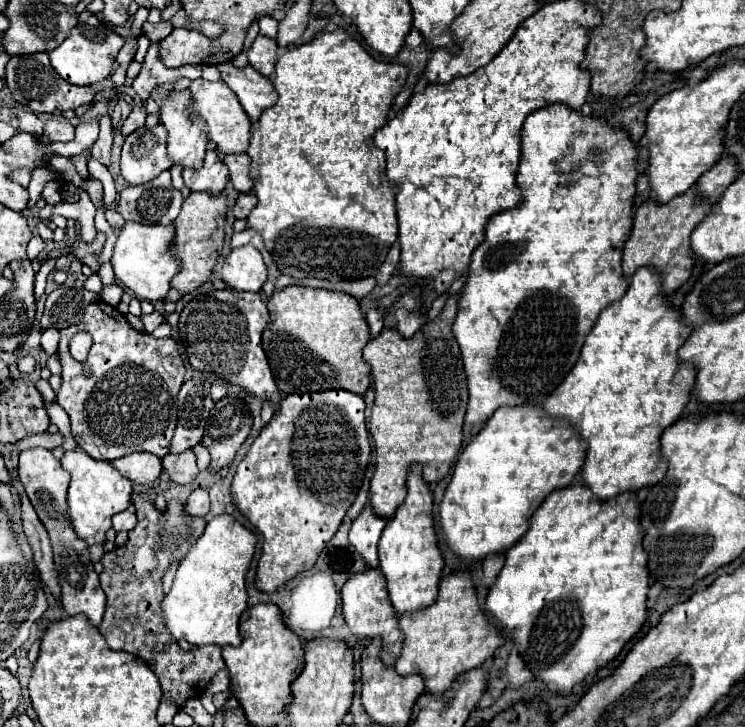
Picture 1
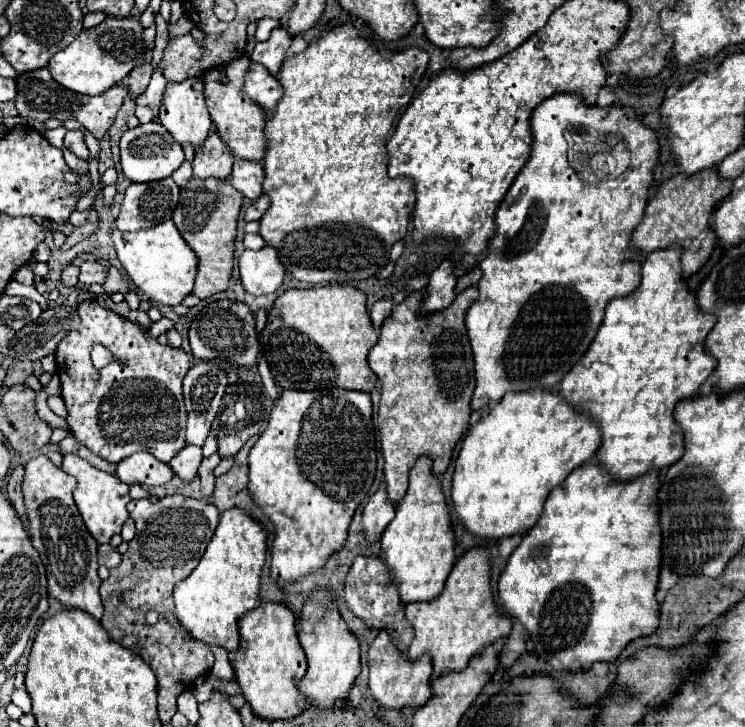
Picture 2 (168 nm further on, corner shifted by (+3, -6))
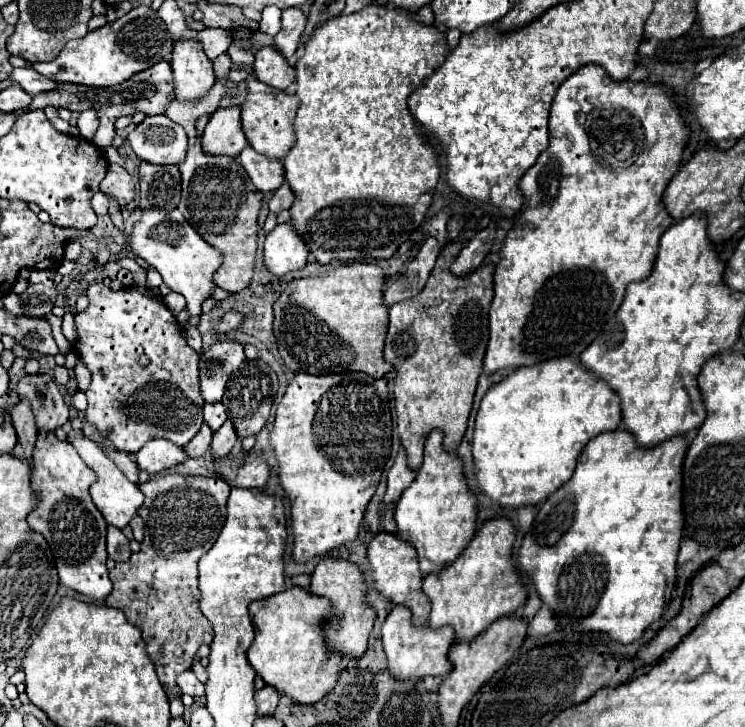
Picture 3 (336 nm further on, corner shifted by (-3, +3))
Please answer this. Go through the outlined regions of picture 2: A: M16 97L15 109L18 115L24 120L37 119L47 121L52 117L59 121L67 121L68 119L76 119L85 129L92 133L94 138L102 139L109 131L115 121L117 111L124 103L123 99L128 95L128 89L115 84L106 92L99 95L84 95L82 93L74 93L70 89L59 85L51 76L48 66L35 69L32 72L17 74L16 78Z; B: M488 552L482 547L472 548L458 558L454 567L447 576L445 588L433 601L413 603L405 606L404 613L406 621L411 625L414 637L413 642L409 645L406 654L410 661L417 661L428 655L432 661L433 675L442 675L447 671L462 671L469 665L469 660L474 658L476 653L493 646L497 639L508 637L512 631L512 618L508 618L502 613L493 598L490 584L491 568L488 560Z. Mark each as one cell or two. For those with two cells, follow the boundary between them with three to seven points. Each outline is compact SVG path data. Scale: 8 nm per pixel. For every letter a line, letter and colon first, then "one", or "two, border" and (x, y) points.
A: one
B: one

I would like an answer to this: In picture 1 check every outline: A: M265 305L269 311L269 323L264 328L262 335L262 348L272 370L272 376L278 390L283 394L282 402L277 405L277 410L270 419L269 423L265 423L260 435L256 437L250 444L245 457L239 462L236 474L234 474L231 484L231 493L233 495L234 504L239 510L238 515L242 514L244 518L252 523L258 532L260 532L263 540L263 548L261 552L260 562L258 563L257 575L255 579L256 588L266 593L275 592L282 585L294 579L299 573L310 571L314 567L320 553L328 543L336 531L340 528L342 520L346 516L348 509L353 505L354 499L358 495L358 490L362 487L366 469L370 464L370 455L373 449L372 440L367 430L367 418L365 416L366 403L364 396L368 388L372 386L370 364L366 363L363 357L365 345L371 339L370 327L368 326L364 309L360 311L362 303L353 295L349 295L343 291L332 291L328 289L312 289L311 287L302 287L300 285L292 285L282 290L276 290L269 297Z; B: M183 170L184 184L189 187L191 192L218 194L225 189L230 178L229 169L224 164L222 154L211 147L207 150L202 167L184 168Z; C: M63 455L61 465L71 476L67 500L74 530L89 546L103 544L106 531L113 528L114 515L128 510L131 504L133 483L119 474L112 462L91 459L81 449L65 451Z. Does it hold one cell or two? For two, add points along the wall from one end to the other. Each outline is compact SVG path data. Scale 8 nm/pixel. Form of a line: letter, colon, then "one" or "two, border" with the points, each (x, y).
A: two, border (362, 395), (343, 388), (330, 388), (312, 392), (290, 393), (283, 396)
B: one
C: one

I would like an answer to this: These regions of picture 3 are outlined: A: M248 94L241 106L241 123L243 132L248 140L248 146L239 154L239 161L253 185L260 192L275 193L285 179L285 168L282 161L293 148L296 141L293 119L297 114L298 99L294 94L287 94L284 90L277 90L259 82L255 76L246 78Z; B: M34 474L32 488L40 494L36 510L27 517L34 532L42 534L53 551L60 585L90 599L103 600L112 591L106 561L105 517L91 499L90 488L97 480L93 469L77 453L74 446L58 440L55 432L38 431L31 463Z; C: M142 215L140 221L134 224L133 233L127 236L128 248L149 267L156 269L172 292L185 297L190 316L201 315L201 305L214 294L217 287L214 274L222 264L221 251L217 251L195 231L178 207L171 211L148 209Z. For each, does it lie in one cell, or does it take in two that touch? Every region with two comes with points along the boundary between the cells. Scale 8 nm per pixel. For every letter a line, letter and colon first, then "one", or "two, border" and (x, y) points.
A: two, border (248, 145), (267, 157), (273, 157), (281, 161)
B: one
C: one

